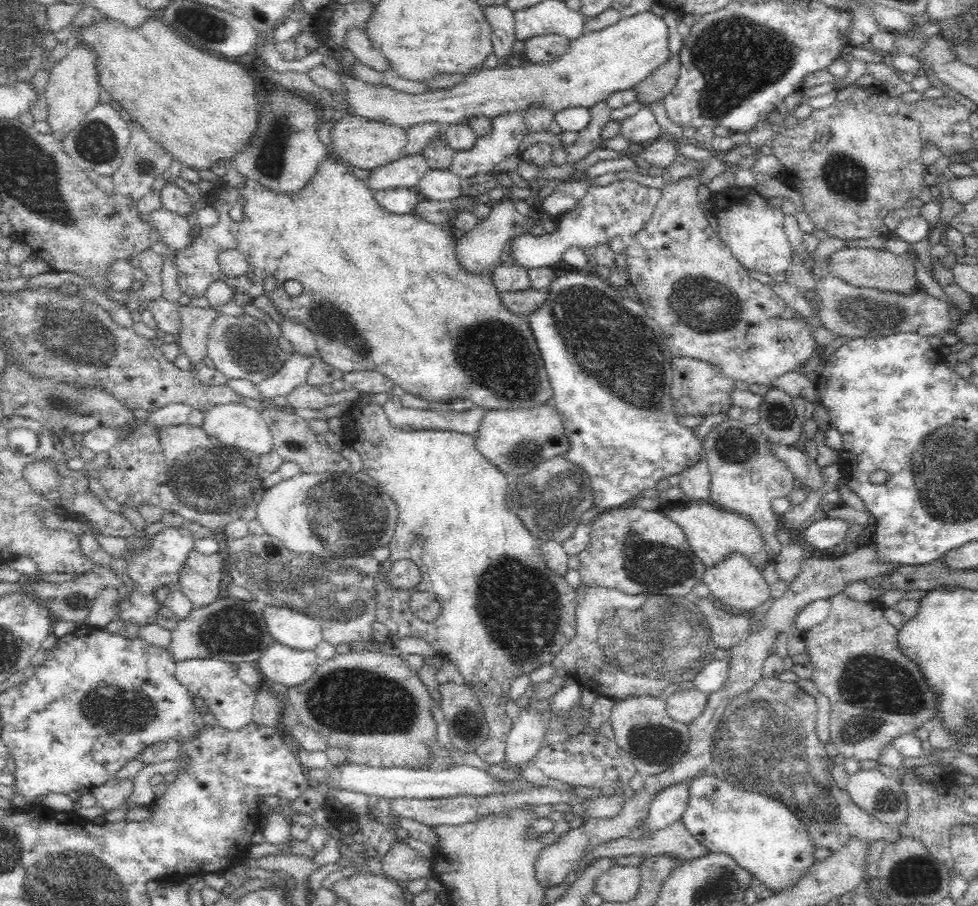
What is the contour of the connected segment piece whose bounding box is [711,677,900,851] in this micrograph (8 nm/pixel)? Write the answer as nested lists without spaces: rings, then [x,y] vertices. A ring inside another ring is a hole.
[[[762,677],[750,690],[734,696],[724,708],[722,718],[719,718],[720,722],[716,726],[716,732],[712,734],[711,742],[715,776],[728,785],[741,789],[748,788],[784,803],[804,824],[810,833],[811,843],[818,848],[837,851],[851,839],[859,839],[868,844],[877,840],[894,843],[900,836],[896,827],[891,828],[885,823],[880,823],[851,800],[846,788],[840,789],[834,785],[832,765],[835,760],[830,759],[824,743],[817,737],[817,712],[814,697],[806,693],[798,683],[780,681],[776,677]]]

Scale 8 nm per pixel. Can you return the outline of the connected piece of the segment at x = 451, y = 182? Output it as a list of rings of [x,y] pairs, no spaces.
[[[428,169],[415,189],[430,200],[452,200],[461,195],[461,182],[450,169]]]

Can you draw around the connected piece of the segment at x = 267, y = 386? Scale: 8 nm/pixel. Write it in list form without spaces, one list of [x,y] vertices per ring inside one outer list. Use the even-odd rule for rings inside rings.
[[[292,353],[274,376],[257,384],[262,396],[265,396],[266,400],[276,398],[276,396],[286,397],[290,390],[307,382],[307,373],[319,358],[319,356],[303,356]]]

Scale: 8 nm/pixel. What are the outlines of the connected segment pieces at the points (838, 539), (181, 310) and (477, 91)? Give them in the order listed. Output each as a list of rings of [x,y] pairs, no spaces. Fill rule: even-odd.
[[[824,517],[809,521],[799,532],[809,550],[817,548],[826,553],[827,549],[842,543],[851,528],[852,524],[846,520]]]
[[[178,303],[178,313],[181,321],[179,334],[176,336],[176,344],[179,346],[181,353],[186,354],[191,364],[202,362],[207,357],[207,333],[209,332],[211,323],[216,316],[222,313],[216,313],[214,310],[206,307],[203,309],[195,309],[192,305],[186,306]]]
[[[649,9],[621,17],[601,30],[584,33],[571,41],[570,48],[556,60],[540,64],[527,62],[519,67],[483,68],[450,89],[409,94],[388,86],[366,84],[343,73],[342,85],[347,93],[338,99],[352,115],[363,116],[371,122],[395,124],[404,131],[420,122],[440,122],[446,127],[464,123],[470,116],[494,119],[510,112],[523,113],[534,106],[544,106],[554,113],[570,107],[590,108],[613,92],[634,88],[669,58],[667,22]]]

